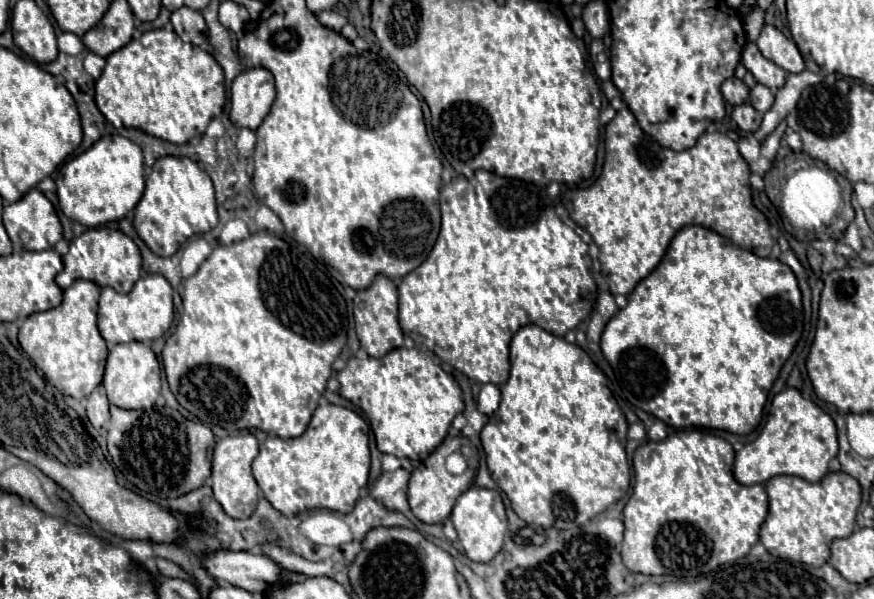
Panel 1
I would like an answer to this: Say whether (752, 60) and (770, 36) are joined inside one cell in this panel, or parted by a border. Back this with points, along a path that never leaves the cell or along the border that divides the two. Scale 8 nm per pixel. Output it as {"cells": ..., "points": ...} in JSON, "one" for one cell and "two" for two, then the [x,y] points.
{"cells":"two","points":[[755,43],[767,60],[771,60],[771,62],[774,62],[788,73]]}

